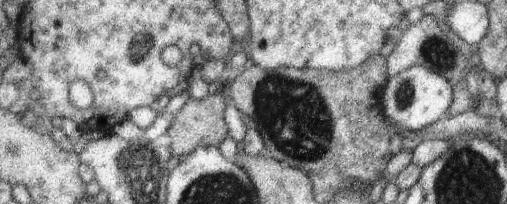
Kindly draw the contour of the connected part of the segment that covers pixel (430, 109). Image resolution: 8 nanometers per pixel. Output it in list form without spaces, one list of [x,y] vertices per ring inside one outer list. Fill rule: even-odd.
[[[412,66],[404,74],[389,79],[383,96],[384,112],[397,127],[408,132],[420,132],[438,122],[452,104],[452,86],[447,77],[421,66]]]

